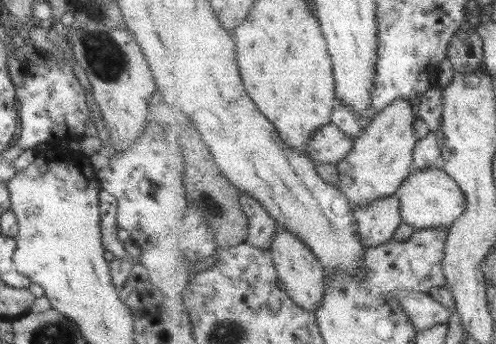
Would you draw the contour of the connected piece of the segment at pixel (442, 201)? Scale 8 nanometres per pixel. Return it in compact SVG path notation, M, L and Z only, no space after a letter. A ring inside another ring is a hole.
M431 167L423 170L414 169L398 189L401 201L403 223L414 228L449 229L464 213L467 206L466 194L460 189L456 180L444 171L443 167Z

